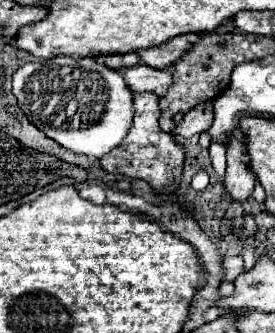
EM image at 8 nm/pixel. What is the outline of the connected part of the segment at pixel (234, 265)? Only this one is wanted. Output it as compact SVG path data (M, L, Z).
M228 256L226 260L224 260L224 268L226 268L226 276L224 276L224 280L234 280L238 274L242 274L242 270L244 270L244 260L242 260L242 256Z

